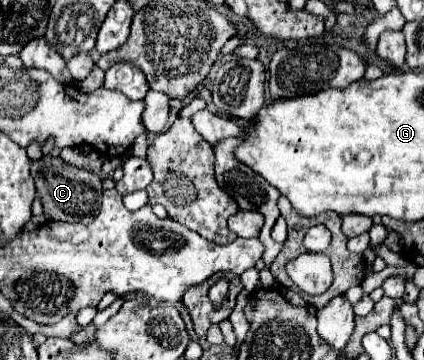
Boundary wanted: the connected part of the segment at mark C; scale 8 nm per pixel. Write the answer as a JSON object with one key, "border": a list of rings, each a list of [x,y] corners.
{"border":[[[42,155],[42,159],[32,161],[32,177],[36,181],[46,219],[66,223],[90,223],[98,215],[102,199],[102,179],[96,173],[86,173],[62,161],[60,157]]]}

